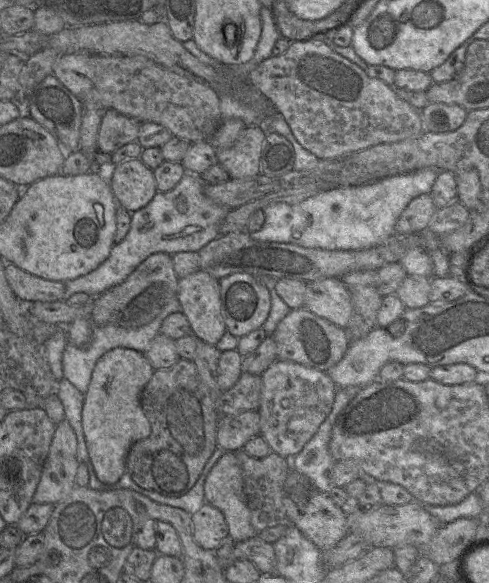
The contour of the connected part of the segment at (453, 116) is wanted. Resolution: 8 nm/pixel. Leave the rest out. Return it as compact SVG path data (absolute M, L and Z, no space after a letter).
M429 103L421 110L424 132L455 131L465 122L467 114L466 109L456 104Z

